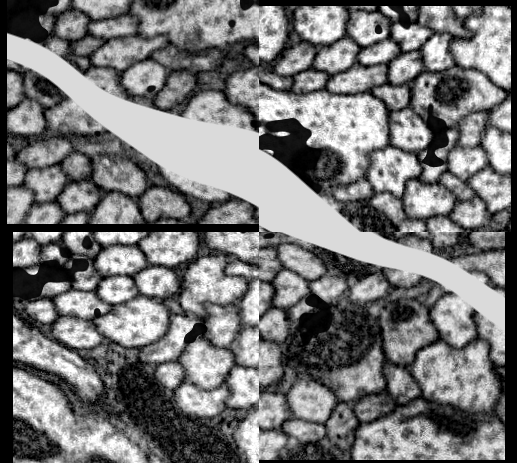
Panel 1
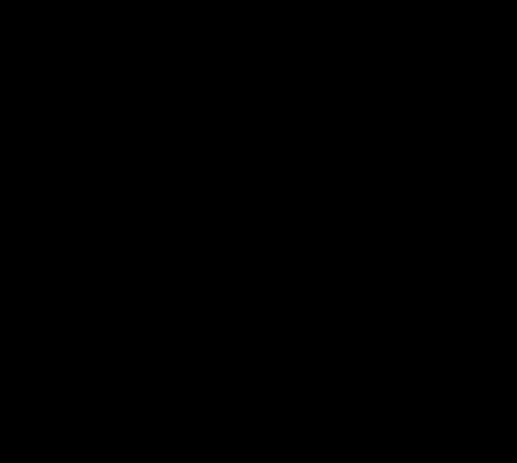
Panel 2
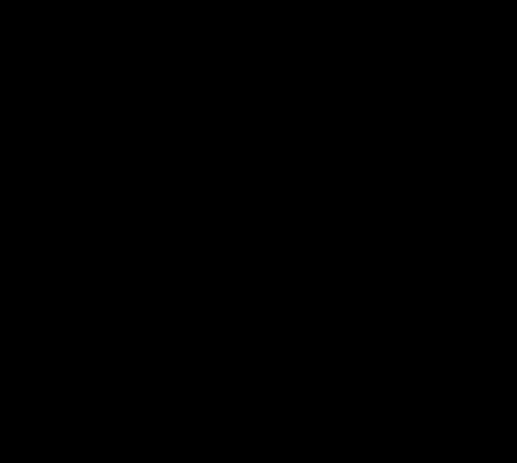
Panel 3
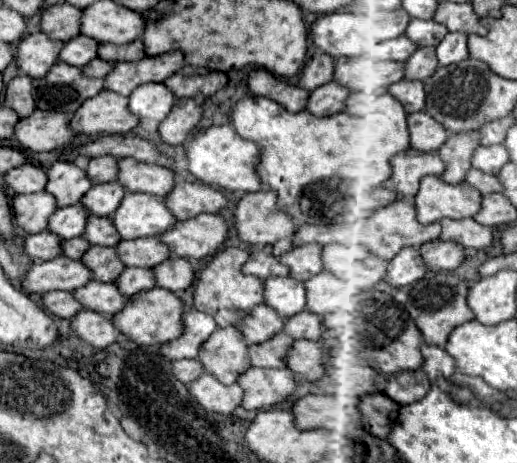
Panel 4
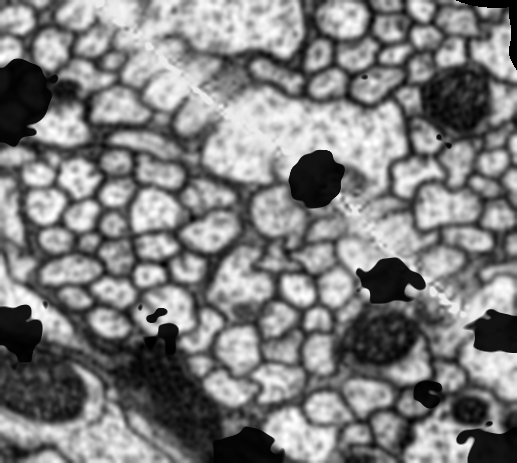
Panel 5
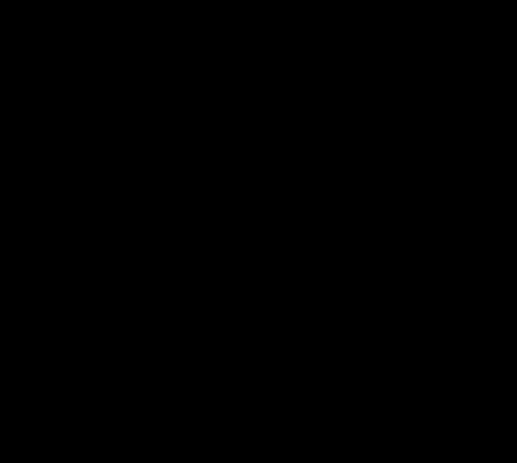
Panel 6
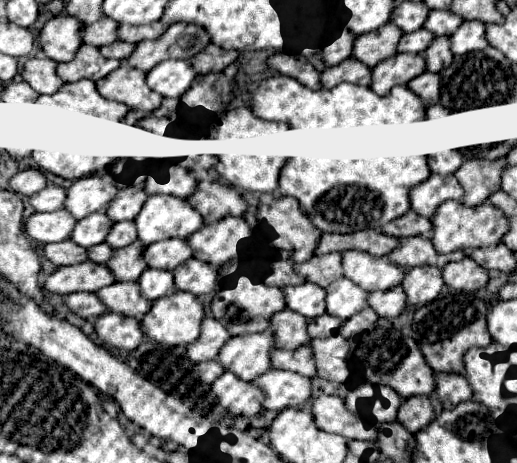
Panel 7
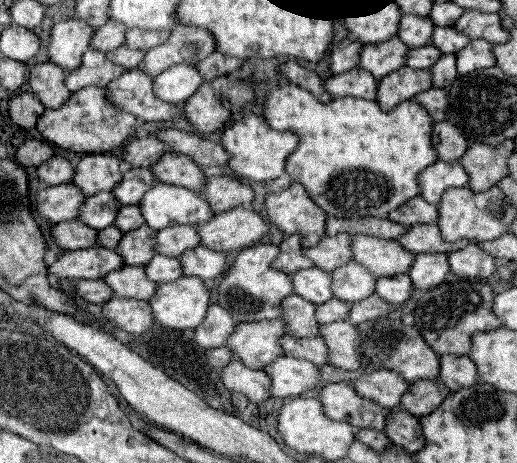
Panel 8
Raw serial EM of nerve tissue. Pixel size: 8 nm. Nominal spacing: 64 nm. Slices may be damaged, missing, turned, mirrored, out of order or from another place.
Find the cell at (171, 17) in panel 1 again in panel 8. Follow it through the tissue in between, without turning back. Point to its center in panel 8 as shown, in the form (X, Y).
(252, 13)

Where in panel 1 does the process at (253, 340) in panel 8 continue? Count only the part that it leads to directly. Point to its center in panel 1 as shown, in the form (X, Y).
(206, 368)

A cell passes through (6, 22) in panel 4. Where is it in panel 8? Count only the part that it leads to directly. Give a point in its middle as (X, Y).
(29, 13)

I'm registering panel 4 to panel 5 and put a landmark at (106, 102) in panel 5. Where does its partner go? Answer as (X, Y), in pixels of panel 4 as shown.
(100, 107)

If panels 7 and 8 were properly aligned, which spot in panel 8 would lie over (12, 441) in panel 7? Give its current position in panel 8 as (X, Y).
(12, 418)

